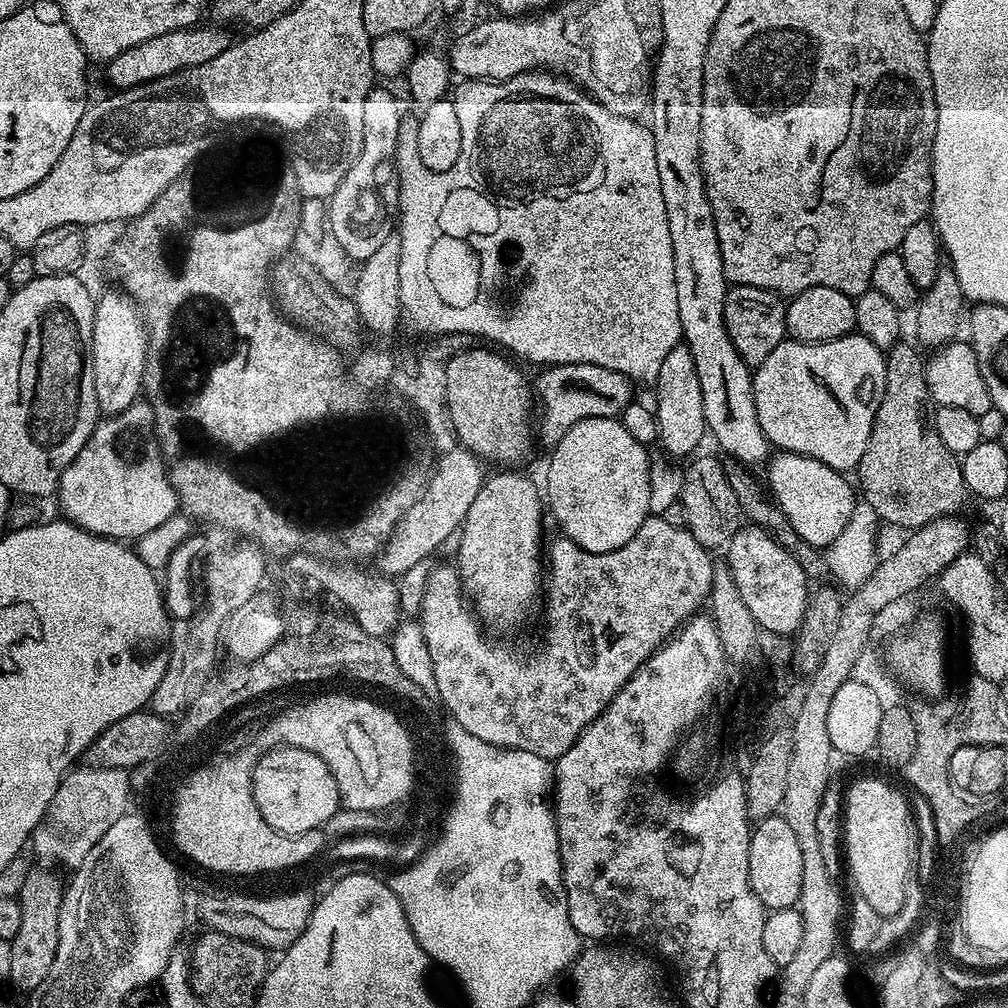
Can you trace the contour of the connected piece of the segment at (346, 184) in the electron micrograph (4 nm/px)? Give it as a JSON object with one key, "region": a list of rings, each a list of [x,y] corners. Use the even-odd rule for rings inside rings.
{"region":[[[373,86],[364,92],[366,106],[363,107],[363,127],[365,141],[362,142],[361,153],[349,172],[342,178],[341,184],[332,192],[330,203],[327,207],[330,216],[331,233],[335,241],[343,248],[348,248],[348,260],[352,262],[366,261],[385,239],[394,232],[394,217],[400,206],[400,180],[396,176],[396,146],[398,144],[398,130],[406,118],[406,112],[400,109],[400,100],[388,88]]]}

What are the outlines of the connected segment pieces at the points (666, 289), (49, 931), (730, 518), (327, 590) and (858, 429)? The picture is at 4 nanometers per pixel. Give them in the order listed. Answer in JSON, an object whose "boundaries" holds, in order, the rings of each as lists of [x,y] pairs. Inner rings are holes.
{"boundaries":[[[[537,70],[534,72],[523,72],[520,76],[515,76],[509,80],[470,80],[461,83],[461,88],[454,93],[456,108],[464,108],[464,125],[462,125],[462,155],[464,164],[476,172],[476,182],[482,186],[480,194],[490,194],[490,196],[504,196],[504,200],[512,200],[512,212],[504,212],[504,238],[506,238],[506,252],[512,252],[512,260],[504,260],[504,268],[512,268],[512,276],[500,276],[500,304],[496,306],[496,336],[492,339],[493,345],[501,349],[506,347],[513,352],[513,357],[521,356],[524,360],[533,360],[539,366],[551,366],[553,364],[593,364],[602,366],[606,370],[614,370],[629,378],[644,376],[655,373],[660,367],[662,358],[674,350],[676,344],[681,343],[682,333],[680,330],[680,311],[678,310],[678,290],[676,289],[676,279],[674,278],[674,246],[670,242],[670,222],[666,218],[666,202],[662,202],[662,182],[658,182],[658,158],[654,158],[654,138],[651,127],[647,123],[639,124],[636,120],[631,120],[628,116],[619,116],[616,112],[611,112],[607,103],[593,98],[587,91],[581,90],[571,79],[560,74],[553,74],[548,70]]],[[[33,867],[29,871],[26,882],[22,884],[19,894],[22,909],[22,926],[12,941],[12,961],[8,971],[8,980],[16,988],[32,994],[44,983],[46,974],[50,974],[50,966],[54,962],[54,954],[58,950],[60,937],[60,907],[64,901],[65,885],[60,884],[58,877]]],[[[699,456],[691,461],[693,464],[689,468],[687,466],[684,472],[684,488],[679,502],[685,508],[688,533],[703,548],[723,549],[731,542],[732,535],[742,526],[741,511],[734,490],[731,489],[728,481],[725,465],[719,464],[712,456]]],[[[420,564],[408,568],[407,573],[401,573],[398,577],[374,576],[369,569],[364,568],[356,574],[350,574],[347,580],[342,580],[335,587],[325,587],[321,591],[323,595],[340,600],[359,621],[371,636],[385,637],[390,628],[395,627],[401,614],[409,621],[417,621],[420,617],[420,598],[422,595],[422,570]]],[[[859,334],[827,340],[825,344],[804,344],[800,340],[786,338],[774,346],[774,350],[770,350],[770,358],[759,361],[752,373],[754,406],[769,445],[776,450],[797,452],[818,462],[826,462],[826,466],[839,472],[855,469],[867,452],[875,416],[886,390],[885,357],[880,348]]]]}

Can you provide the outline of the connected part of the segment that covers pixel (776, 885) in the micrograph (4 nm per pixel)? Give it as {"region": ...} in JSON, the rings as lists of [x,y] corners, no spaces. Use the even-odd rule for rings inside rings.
{"region":[[[773,814],[759,821],[751,829],[752,841],[748,851],[750,866],[750,886],[756,897],[764,904],[765,909],[778,912],[783,908],[796,908],[802,894],[802,850],[798,847],[798,838],[794,838],[794,830],[790,830],[790,822],[783,815]]]}

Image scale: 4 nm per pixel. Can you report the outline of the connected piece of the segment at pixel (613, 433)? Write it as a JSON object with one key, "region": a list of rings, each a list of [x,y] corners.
{"region":[[[595,416],[579,420],[565,429],[561,436],[548,462],[546,488],[544,484],[547,507],[549,504],[553,516],[564,530],[563,535],[584,552],[609,553],[621,549],[634,538],[638,527],[651,513],[652,460],[648,458],[647,445],[638,442],[626,430],[623,421],[615,417]]]}

